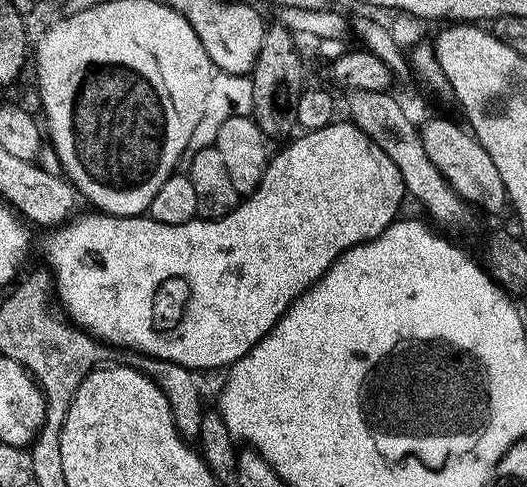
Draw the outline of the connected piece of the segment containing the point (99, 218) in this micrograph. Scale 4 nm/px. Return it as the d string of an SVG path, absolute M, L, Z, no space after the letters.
M335 122L307 131L297 138L291 139L278 153L269 157L266 169L254 192L249 193L232 209L228 215L217 218L195 218L183 224L165 224L156 222L149 214L140 216L108 216L90 210L87 216L75 215L65 224L55 227L54 232L46 240L46 256L48 267L53 273L56 285L56 296L62 299L61 307L65 315L83 331L89 333L107 345L119 344L120 347L130 347L139 353L154 356L156 359L167 359L168 362L178 363L191 370L198 368L222 368L234 364L244 354L252 350L276 326L278 319L285 314L286 309L313 288L316 281L337 262L345 252L358 244L366 244L374 240L388 225L399 219L398 207L404 199L404 189L396 165L381 150L376 142L362 133L351 122Z

